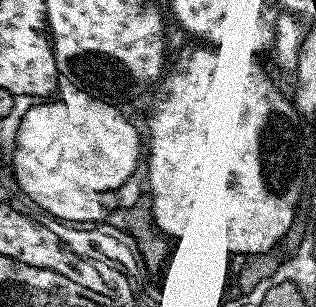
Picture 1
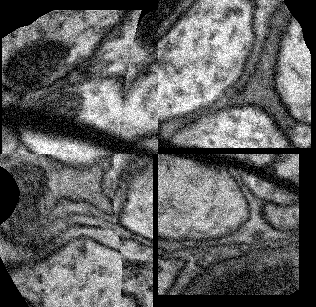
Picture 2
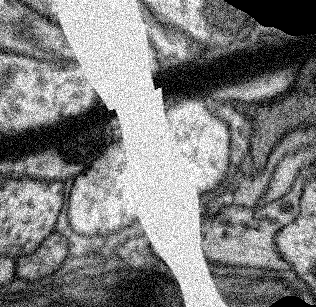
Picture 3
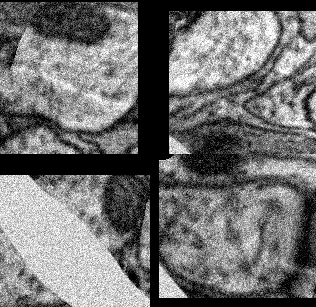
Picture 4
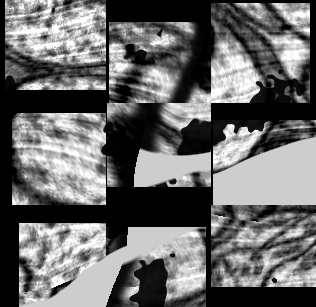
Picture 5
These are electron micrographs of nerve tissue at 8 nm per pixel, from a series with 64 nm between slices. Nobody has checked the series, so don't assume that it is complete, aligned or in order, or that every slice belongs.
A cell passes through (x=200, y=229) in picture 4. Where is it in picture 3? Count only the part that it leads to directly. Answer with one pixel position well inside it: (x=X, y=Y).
(x=26, y=103)

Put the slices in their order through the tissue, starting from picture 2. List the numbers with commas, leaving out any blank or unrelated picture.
2, 4, 3, 5, 1

